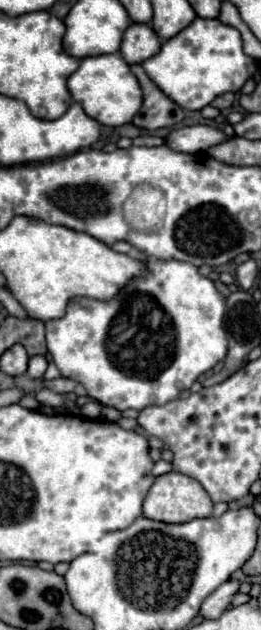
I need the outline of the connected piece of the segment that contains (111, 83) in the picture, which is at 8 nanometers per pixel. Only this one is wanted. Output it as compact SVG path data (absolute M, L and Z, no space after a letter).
M119 53L103 57L85 57L79 69L69 77L67 87L73 101L79 103L89 117L109 127L121 127L125 123L131 123L135 113L143 105L143 93L139 89L137 77L131 73L129 65Z

